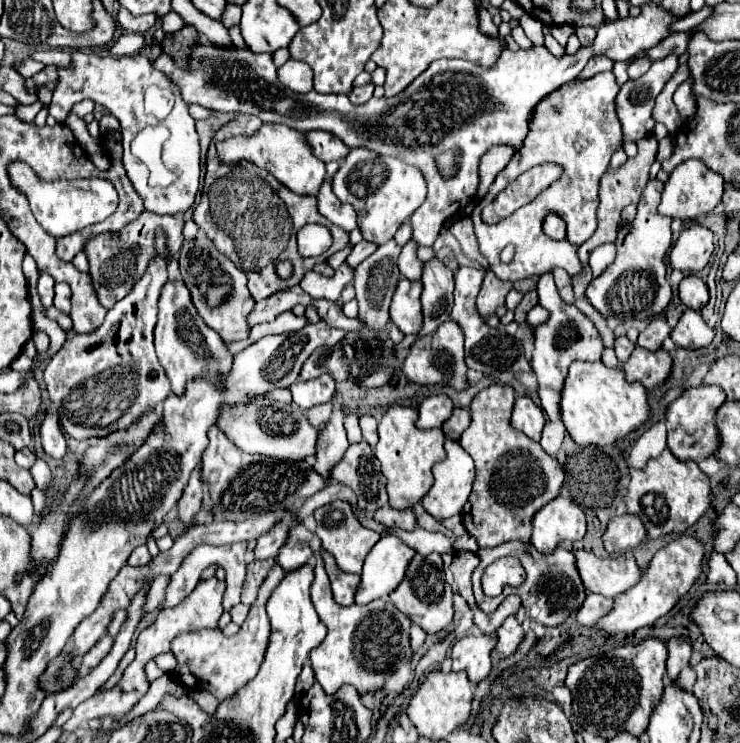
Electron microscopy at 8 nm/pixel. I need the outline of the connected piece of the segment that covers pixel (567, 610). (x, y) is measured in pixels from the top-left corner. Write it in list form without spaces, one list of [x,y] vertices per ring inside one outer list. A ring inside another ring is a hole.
[[[510,541],[510,543],[498,545],[496,549],[478,549],[478,557],[480,557],[480,565],[474,569],[474,575],[472,575],[474,597],[476,597],[478,607],[488,615],[498,609],[498,605],[504,601],[506,595],[518,595],[522,599],[522,605],[526,607],[526,615],[530,621],[536,621],[536,623],[542,623],[548,627],[558,627],[570,615],[574,615],[586,599],[586,589],[582,585],[582,579],[580,579],[578,567],[576,567],[576,557],[564,545],[558,545],[552,555],[544,555],[538,549],[534,549],[530,543]],[[504,555],[512,555],[512,557],[520,559],[522,567],[526,569],[526,581],[520,587],[508,589],[498,597],[486,597],[482,591],[482,581],[480,581],[484,567],[488,567],[490,563],[494,563],[494,559],[500,559]]]

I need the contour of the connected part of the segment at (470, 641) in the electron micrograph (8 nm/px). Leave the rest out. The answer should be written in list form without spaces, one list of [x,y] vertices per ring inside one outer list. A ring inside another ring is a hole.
[[[466,635],[452,649],[452,671],[466,671],[472,683],[490,675],[490,653],[496,647],[496,635]]]

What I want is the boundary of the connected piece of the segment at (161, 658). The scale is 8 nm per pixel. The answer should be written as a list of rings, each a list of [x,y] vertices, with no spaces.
[[[171,652],[158,655],[154,661],[165,673],[171,673],[177,664],[176,659]]]

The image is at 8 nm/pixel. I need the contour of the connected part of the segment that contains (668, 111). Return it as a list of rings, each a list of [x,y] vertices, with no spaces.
[[[680,65],[678,71],[674,73],[674,77],[664,85],[662,93],[660,93],[658,99],[656,99],[654,111],[652,111],[654,119],[656,119],[658,123],[664,123],[664,125],[668,127],[670,135],[674,135],[674,133],[678,131],[680,123],[682,123],[680,117],[678,117],[678,113],[676,113],[676,105],[674,105],[674,101],[672,101],[672,95],[674,95],[674,91],[676,91],[688,77],[690,77],[688,67],[686,67],[686,65]]]

